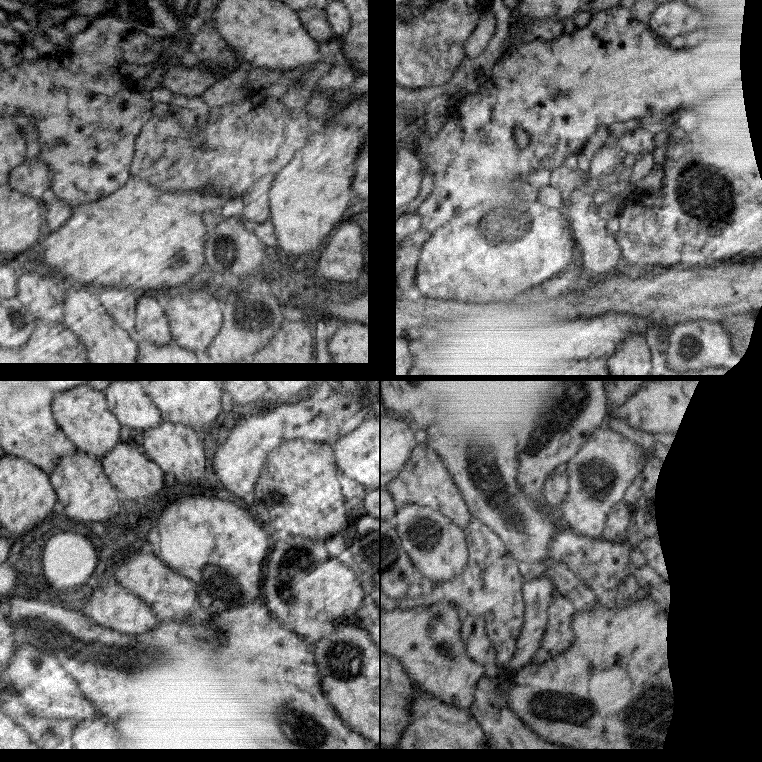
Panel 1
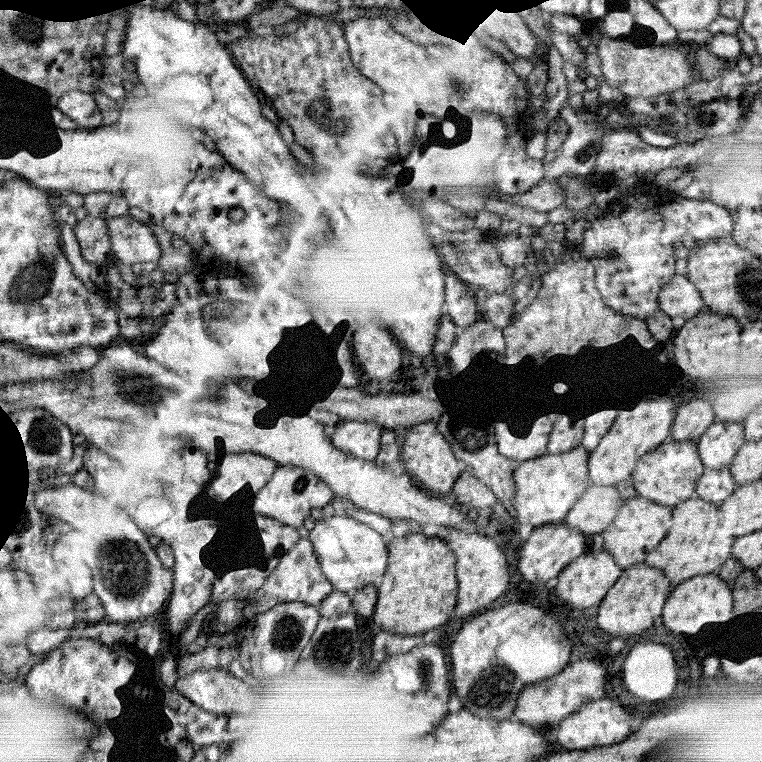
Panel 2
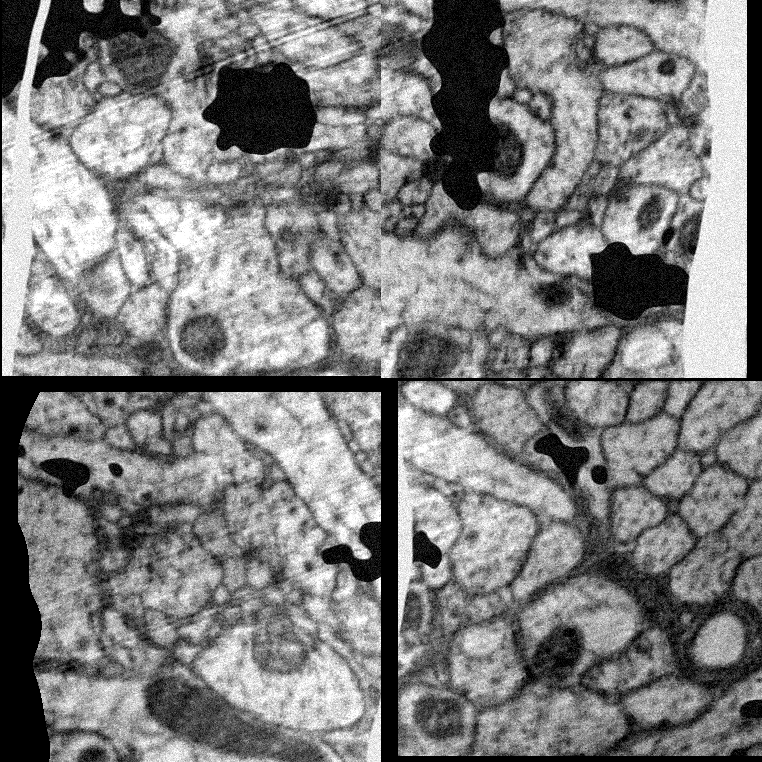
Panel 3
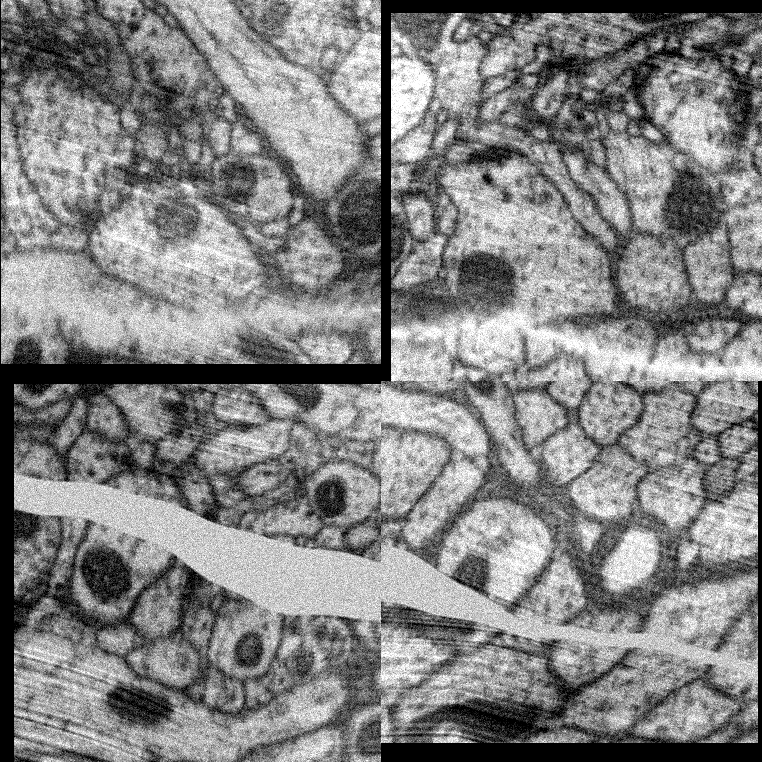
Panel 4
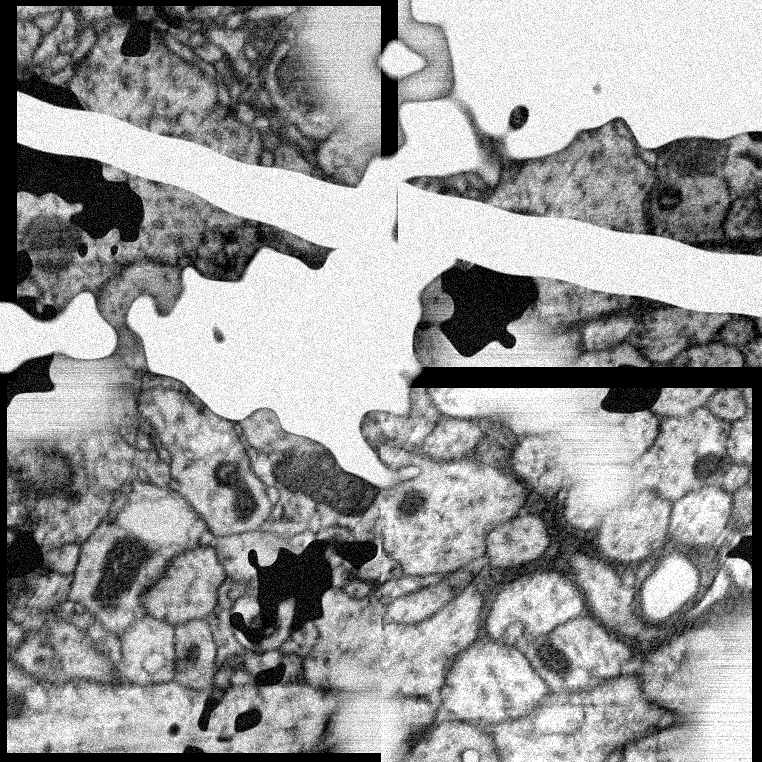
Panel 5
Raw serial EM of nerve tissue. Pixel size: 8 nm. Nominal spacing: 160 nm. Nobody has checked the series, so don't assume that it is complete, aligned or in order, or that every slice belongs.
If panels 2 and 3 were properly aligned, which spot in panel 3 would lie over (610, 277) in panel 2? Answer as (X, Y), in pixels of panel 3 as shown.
(284, 254)

